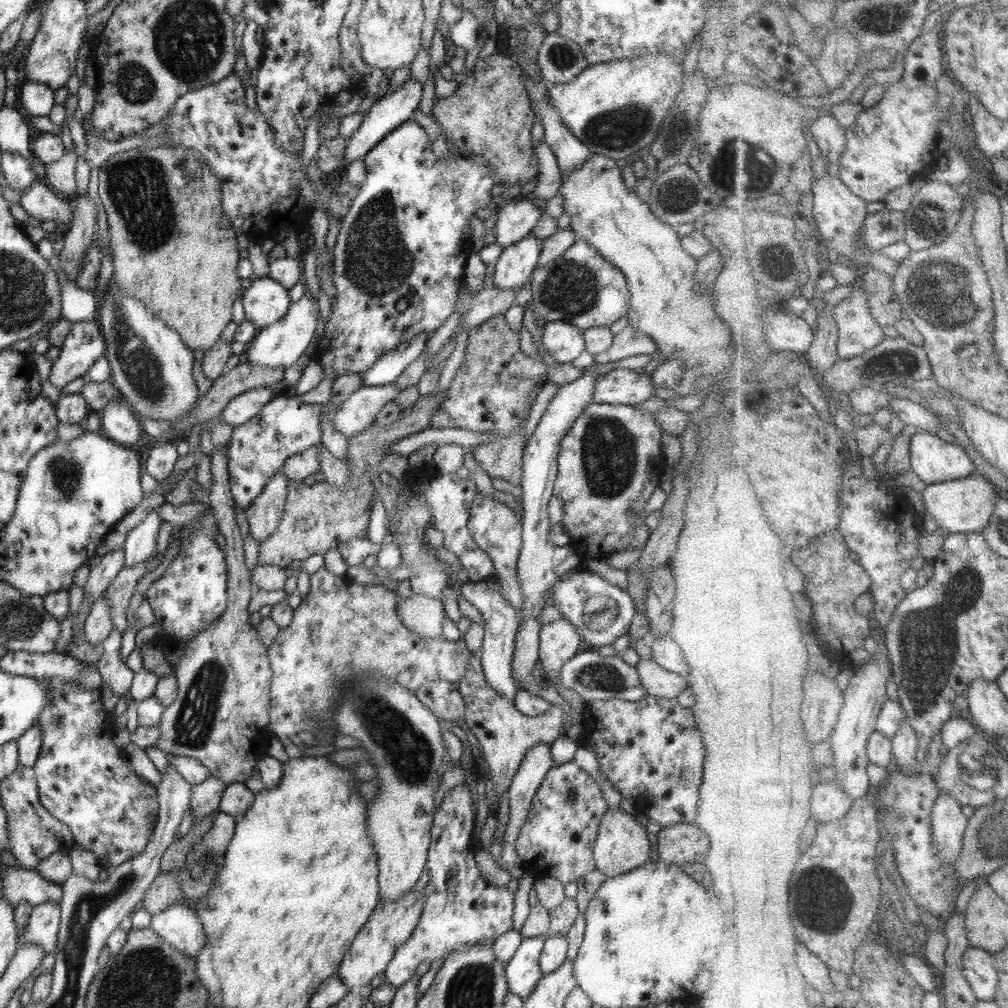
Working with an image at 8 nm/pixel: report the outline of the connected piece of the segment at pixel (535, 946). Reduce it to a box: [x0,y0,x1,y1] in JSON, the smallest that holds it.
[505,938,546,1001]

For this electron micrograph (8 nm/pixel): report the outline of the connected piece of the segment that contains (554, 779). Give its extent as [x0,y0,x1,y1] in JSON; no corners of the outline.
[515,760,608,885]

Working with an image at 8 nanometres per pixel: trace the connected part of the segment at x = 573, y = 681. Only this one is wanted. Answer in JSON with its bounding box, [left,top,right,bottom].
[559,650,647,702]

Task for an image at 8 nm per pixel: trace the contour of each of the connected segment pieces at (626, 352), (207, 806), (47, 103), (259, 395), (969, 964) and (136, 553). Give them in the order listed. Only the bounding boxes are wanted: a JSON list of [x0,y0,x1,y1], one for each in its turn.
[[594,324,657,364],[189,777,226,822],[20,80,55,117],[221,386,274,427],[964,946,1001,1001],[123,508,162,568]]

